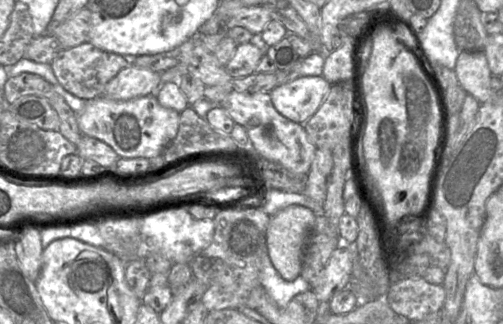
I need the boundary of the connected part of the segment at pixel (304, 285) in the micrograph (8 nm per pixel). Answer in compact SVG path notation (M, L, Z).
M267 249L262 254L259 281L270 298L281 308L286 307L296 295L311 289L311 285L301 275L293 281L284 280L274 268Z

